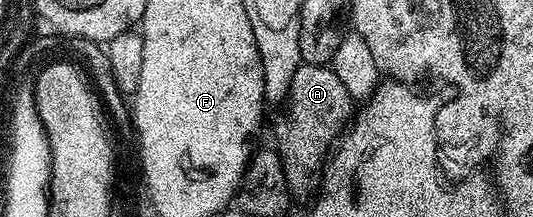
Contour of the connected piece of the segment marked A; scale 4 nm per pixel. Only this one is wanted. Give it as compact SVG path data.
M303 63L292 77L284 110L286 112L274 123L273 146L282 158L284 177L288 181L291 196L295 200L306 201L312 193L317 192L328 156L351 122L356 103L351 99L348 89L344 89L340 77L336 77L333 66Z

